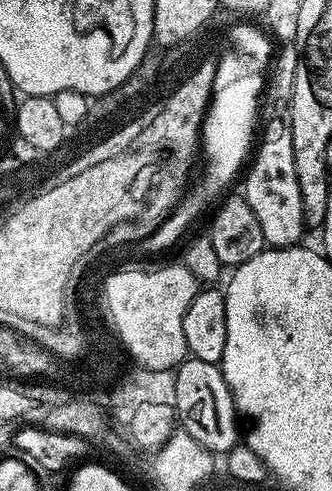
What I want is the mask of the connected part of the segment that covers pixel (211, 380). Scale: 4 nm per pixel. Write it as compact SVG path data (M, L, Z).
M189 357L175 368L174 374L177 387L176 417L183 431L211 453L226 453L237 446L239 439L236 438L239 435L241 438L242 427L238 422L232 394L219 366Z

